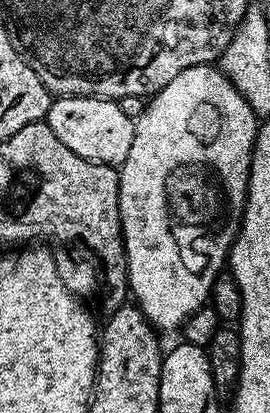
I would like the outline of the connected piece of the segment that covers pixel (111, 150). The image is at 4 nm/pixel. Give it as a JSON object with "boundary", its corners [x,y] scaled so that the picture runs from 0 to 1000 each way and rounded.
{"boundary":[[[244,230],[196,237],[170,295],[185,312],[200,312],[215,341],[244,351],[244,361],[274,361],[289,380],[352,395],[459,395],[481,370],[481,351],[496,351],[500,295],[467,283],[467,274],[452,274],[433,242],[378,240],[367,230]]]}

